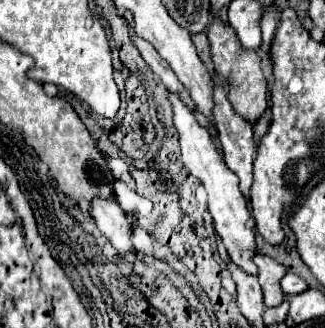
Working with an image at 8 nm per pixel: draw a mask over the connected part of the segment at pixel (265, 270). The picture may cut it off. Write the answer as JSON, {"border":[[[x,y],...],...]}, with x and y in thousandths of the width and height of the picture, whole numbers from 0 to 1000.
{"border":[[[791,771],[778,784],[778,796],[797,814],[797,863],[803,863],[803,881],[815,899],[815,930],[858,936],[871,924],[871,905],[877,905],[865,887],[865,869],[858,869],[871,838],[883,832],[877,808],[865,808],[852,790],[803,777],[803,771]]]}

